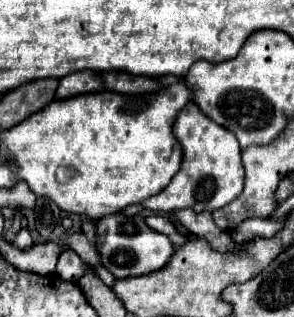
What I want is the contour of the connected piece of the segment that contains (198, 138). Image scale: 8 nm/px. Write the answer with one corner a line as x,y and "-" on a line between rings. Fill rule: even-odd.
190,104
178,114
174,134
184,150
182,168
160,194
148,198
142,204
144,208
150,208
154,212
174,212
182,208
192,208
196,212
212,212
230,204
234,198
238,198
238,194
242,194
244,166
240,158
238,140
230,130
222,128
212,118
202,114
202,110
196,104

